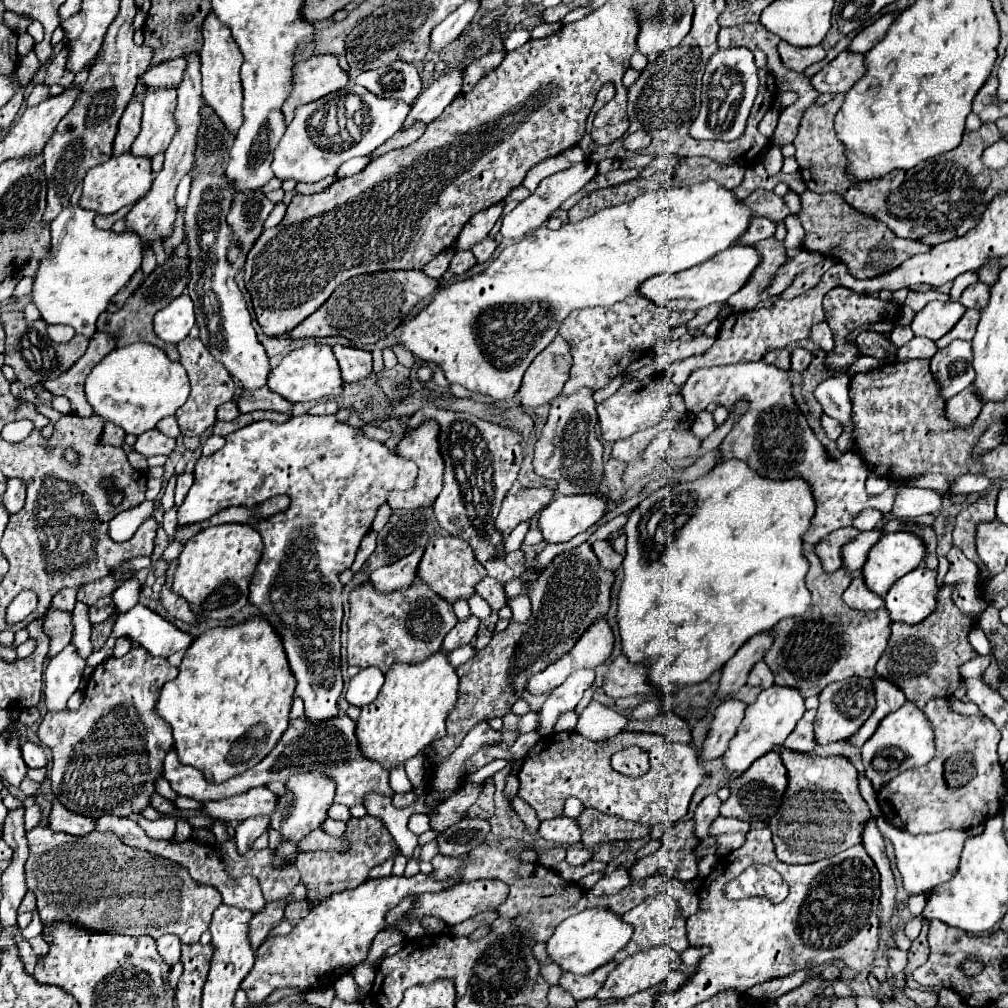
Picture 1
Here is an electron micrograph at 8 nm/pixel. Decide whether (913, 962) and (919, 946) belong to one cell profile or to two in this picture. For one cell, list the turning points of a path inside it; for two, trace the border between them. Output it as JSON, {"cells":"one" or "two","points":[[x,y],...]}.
{"cells":"one","points":[[919,954]]}

